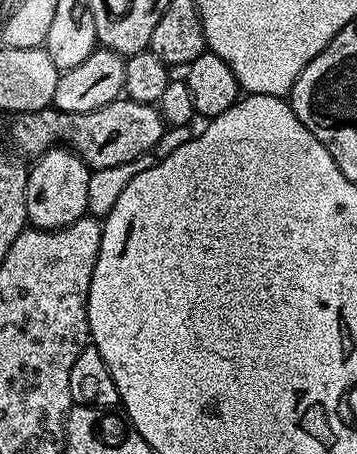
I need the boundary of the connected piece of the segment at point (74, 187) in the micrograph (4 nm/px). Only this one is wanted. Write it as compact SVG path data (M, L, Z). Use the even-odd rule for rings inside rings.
M64 146L51 147L43 155L36 157L32 164L33 168L28 169L25 195L28 223L32 227L53 232L56 228L67 226L88 213L87 182L91 170L76 152L70 152Z

